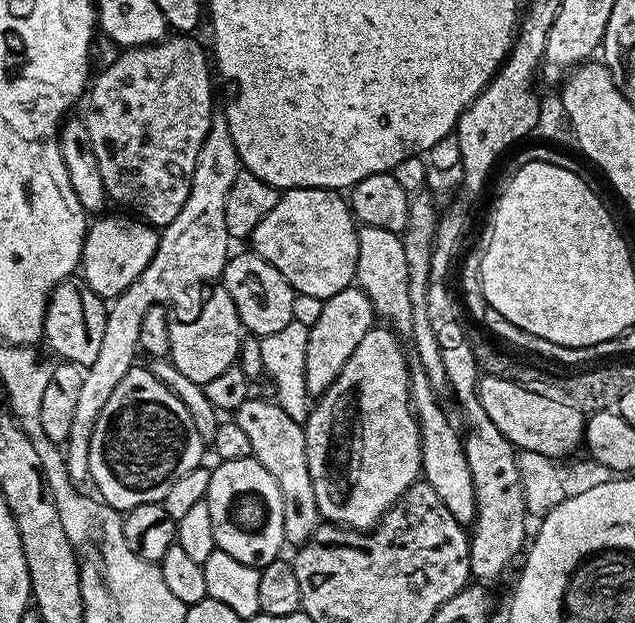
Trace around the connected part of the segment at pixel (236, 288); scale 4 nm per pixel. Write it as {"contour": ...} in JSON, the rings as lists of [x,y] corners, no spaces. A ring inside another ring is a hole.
{"contour":[[[245,251],[237,257],[236,254],[229,256],[224,264],[222,287],[230,291],[230,299],[234,299],[241,326],[249,334],[259,338],[274,335],[274,331],[282,331],[286,323],[293,321],[296,293],[291,283],[282,275],[282,271],[278,271],[278,267],[266,263],[266,259],[262,259],[257,253]]]}

